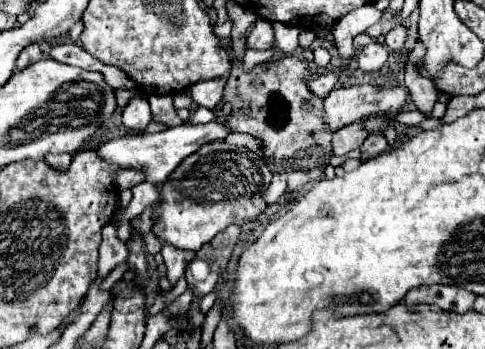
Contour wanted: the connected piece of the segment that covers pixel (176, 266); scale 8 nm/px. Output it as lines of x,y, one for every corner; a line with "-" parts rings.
163,244
161,256
165,258
167,278
169,278
171,286
175,286
177,280
183,276
187,264
193,260
195,252
191,252
191,250
181,250
181,248
175,248
175,246
169,246
169,244

